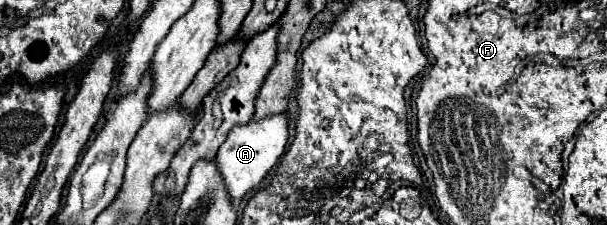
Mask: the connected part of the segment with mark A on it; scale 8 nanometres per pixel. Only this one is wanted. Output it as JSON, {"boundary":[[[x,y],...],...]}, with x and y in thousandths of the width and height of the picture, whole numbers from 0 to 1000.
{"boundary":[[[453,502],[453,520],[437,520],[430,538],[410,538],[404,556],[387,556],[377,591],[377,618],[364,644],[357,680],[361,760],[371,796],[374,849],[381,884],[400,876],[407,849],[420,840],[443,751],[460,716],[460,698],[470,680],[470,644],[476,618],[476,520],[473,502]]]}

